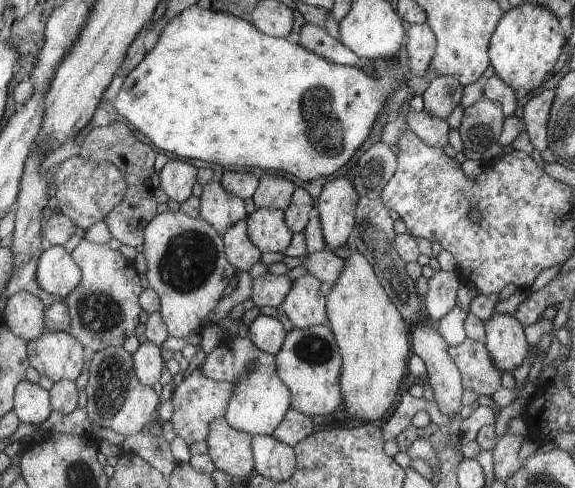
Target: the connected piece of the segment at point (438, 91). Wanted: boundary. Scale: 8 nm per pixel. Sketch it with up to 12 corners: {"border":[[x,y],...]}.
{"border":[[434,76],[423,112],[447,121],[462,103],[457,77]]}

